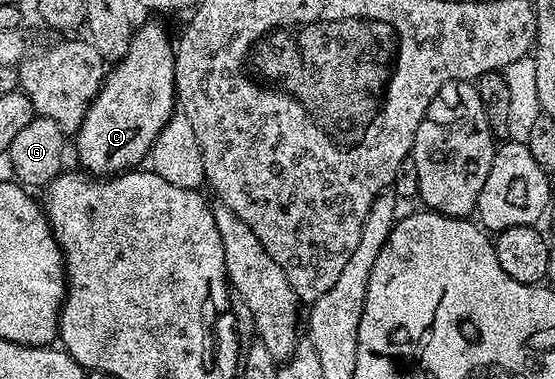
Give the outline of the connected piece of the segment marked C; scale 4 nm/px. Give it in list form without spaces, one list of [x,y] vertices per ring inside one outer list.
[[[147,22],[132,33],[124,58],[106,71],[103,87],[73,135],[80,167],[92,176],[114,176],[138,167],[176,110],[173,42],[157,23]]]

